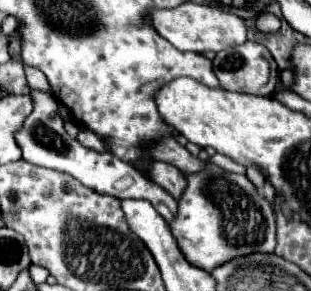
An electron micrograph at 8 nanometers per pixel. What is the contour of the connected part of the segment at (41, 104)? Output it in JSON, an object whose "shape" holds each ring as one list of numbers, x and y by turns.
{"shape":[[32,90,30,92,32,100,34,100,34,110,32,114,24,120,24,126,16,132,16,144,22,150,22,158,30,164,36,166,44,166,50,170,60,170,66,172,70,176,74,176,76,180,80,180,84,186,100,192,100,194,110,194,114,198,142,198,154,204,154,208,162,214,162,218,166,222,170,222,176,216,176,200,162,190,160,186,156,186,156,182,150,182,150,178,142,176,142,172,138,172,134,166,126,164,124,160,112,156,112,152,96,152,92,148,82,146,76,138,68,136,64,130,64,122,58,116,56,110,56,100,50,94]]}

